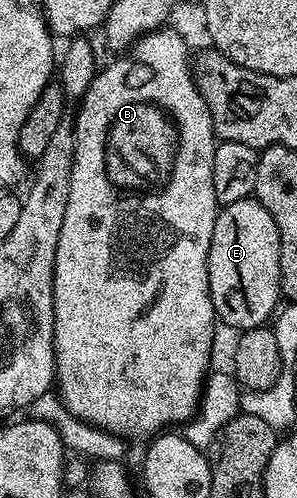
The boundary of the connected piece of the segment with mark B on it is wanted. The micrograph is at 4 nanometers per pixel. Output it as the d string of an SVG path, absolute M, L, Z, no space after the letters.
M154 32L147 33L141 37L130 49L132 57L128 55L117 56L113 65L108 65L97 72L90 87L84 92L79 102L80 114L74 117L74 128L76 131L76 154L74 155L74 167L70 175L70 195L66 203L66 215L62 219L62 231L58 235L58 251L54 257L54 283L52 284L52 306L54 307L54 347L56 348L56 375L55 384L60 385L59 400L67 407L70 413L89 425L96 425L99 429L105 429L107 433L114 433L118 437L131 439L131 437L144 437L159 434L169 427L176 427L179 421L188 423L196 416L202 405L202 394L205 392L205 380L209 376L208 364L212 361L212 328L218 325L216 308L210 295L210 283L208 282L208 256L210 255L210 239L214 235L214 223L218 212L218 202L214 195L214 151L218 144L216 130L212 127L212 116L206 107L204 97L196 89L194 80L191 79L188 69L185 68L184 45L176 41L176 37L157 37Z

